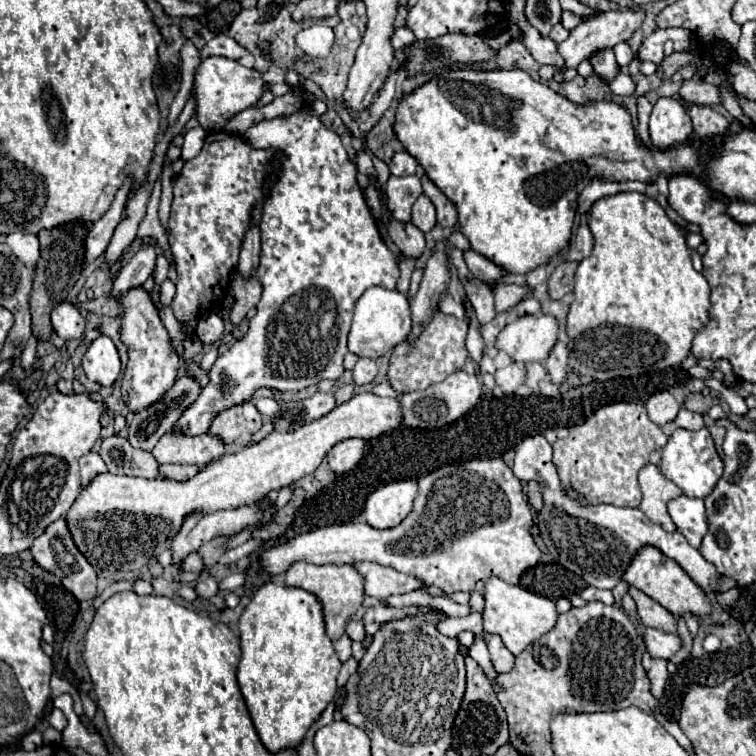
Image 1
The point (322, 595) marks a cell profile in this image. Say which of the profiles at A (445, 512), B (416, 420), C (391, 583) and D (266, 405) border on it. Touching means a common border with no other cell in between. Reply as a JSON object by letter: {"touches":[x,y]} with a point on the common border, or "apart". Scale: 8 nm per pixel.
{"A":{"touches":[315,564]},"B":"apart","C":{"touches":[361,577]},"D":"apart"}

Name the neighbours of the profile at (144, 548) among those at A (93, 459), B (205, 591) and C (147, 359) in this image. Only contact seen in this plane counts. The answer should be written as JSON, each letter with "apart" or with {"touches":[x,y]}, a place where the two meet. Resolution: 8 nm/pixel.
{"A":{"touches":[94,477]},"B":"apart","C":"apart"}

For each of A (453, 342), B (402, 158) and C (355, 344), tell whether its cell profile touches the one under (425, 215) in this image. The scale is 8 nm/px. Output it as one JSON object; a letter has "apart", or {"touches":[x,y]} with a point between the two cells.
{"A":"apart","B":"apart","C":"apart"}

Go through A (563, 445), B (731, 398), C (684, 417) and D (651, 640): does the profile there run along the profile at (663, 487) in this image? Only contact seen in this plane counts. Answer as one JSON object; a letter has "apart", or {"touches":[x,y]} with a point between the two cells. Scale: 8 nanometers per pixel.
{"A":{"touches":[639,485]},"B":"apart","C":"apart","D":"apart"}

